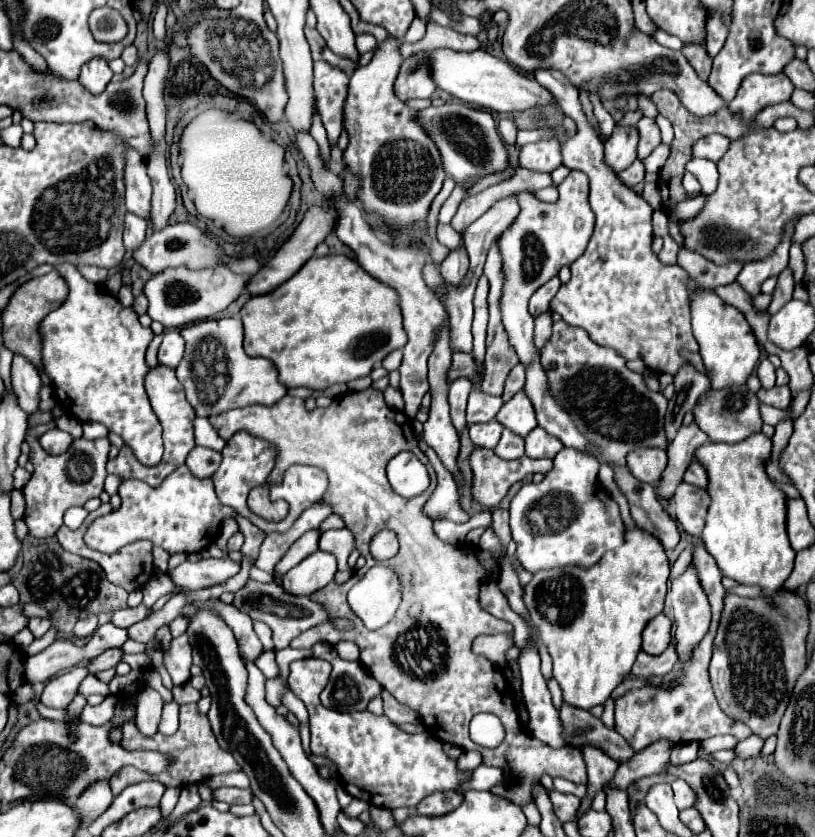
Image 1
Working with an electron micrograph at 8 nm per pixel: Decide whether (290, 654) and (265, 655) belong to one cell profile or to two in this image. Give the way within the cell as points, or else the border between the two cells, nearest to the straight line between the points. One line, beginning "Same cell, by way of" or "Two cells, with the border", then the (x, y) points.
Two cells, with the border (276, 652), (276, 661), (279, 668), (278, 677)

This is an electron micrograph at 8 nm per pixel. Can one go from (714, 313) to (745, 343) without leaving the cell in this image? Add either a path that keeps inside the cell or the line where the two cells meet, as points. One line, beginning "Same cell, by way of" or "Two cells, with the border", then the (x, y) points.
Same cell, by way of (727, 328)

